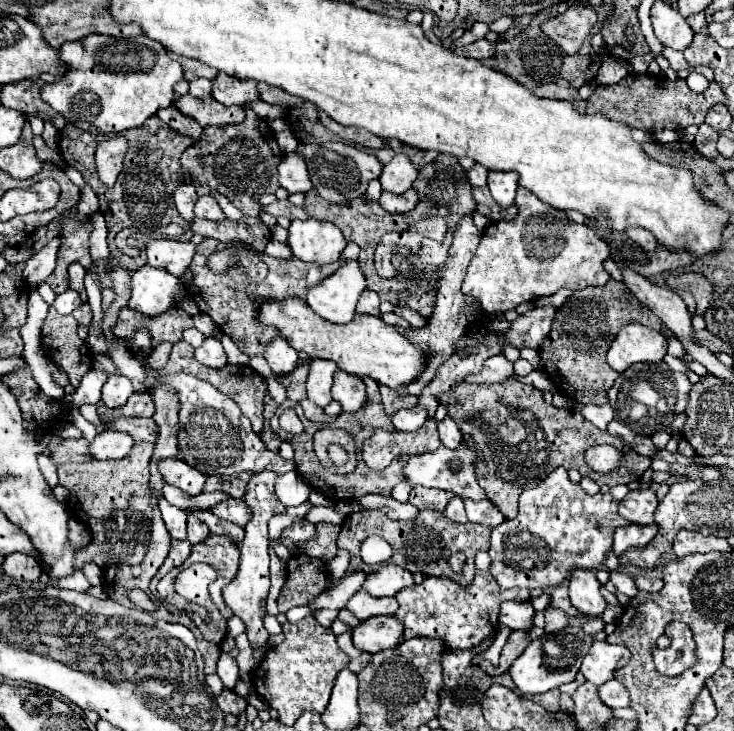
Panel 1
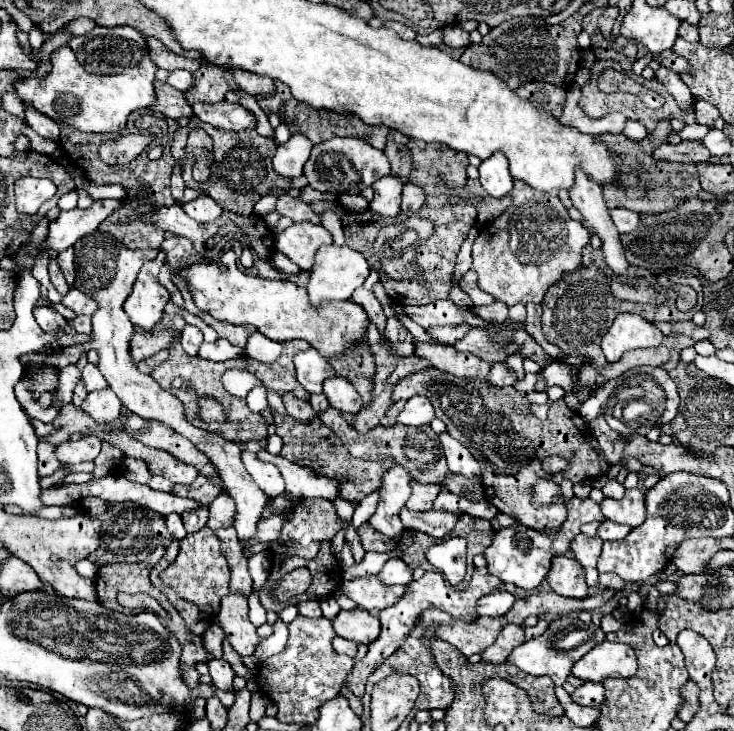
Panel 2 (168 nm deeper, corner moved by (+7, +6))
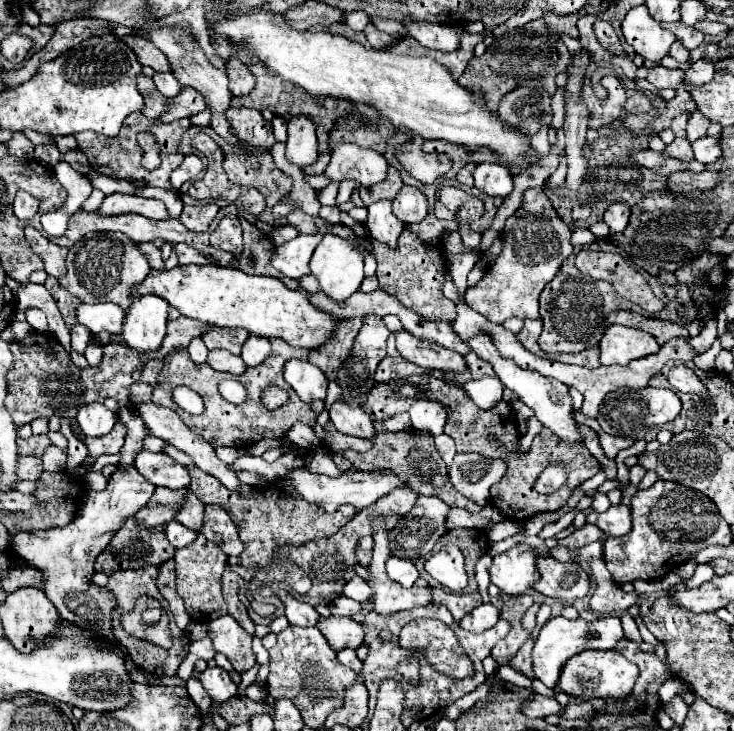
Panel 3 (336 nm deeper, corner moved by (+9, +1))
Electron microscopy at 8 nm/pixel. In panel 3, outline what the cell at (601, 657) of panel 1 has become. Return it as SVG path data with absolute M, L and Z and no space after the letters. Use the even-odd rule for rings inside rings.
M585 651L585 653L577 653L577 657L569 657L569 661L565 663L565 669L561 669L557 689L571 697L617 699L633 691L637 675L639 675L637 665L627 661L617 651ZM611 691L629 691L629 693L611 693Z

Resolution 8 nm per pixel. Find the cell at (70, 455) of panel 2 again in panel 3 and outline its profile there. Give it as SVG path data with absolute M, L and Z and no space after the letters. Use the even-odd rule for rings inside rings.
M53 445L47 447L45 453L41 455L41 463L43 463L45 471L65 471L67 469L65 459L67 459L67 451L61 451Z

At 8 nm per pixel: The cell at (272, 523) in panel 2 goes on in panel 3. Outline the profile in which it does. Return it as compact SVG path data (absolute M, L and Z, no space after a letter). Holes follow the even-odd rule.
M219 505L205 507L205 519L203 519L203 527L199 529L199 533L205 535L207 541L221 547L225 555L237 557L245 549L245 545L241 543L237 535L237 527L229 519L229 513Z

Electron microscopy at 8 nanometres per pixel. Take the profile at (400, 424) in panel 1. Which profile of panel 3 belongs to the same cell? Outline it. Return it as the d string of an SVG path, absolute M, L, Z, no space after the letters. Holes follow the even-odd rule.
M417 399L411 409L411 423L417 431L423 433L431 433L431 435L441 435L445 421L447 421L447 409L443 403L439 401L431 401L431 399Z

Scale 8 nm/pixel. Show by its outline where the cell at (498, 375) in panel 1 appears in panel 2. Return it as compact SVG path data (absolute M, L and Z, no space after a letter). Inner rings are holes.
M415 340L415 352L419 356L425 356L433 364L433 368L455 374L459 378L485 378L493 366L485 360L479 360L477 356L457 352L453 346L433 346Z

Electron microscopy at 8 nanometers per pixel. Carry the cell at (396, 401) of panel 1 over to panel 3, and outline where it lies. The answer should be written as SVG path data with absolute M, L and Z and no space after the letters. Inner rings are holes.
M399 413L399 415L393 415L381 423L375 423L375 429L377 433L389 433L389 431L403 431L403 429L409 429L409 415L407 413Z

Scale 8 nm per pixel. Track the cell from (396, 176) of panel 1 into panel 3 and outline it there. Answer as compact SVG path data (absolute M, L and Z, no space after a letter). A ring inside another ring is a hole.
M377 201L367 209L369 209L367 217L369 239L385 243L389 249L397 247L397 239L405 225L391 213L391 201Z

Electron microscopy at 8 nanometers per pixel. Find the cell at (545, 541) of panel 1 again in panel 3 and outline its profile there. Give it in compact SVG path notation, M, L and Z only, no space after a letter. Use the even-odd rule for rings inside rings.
M515 545L513 549L493 557L489 575L491 583L507 595L523 595L533 583L539 581L535 567L535 553L527 545Z

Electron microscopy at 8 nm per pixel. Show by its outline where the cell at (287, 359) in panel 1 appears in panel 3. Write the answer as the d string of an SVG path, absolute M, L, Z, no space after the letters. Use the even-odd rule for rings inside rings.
M249 337L245 341L245 345L243 345L241 359L245 361L247 367L257 367L257 365L261 365L265 361L269 351L271 351L269 341L265 341L263 337Z

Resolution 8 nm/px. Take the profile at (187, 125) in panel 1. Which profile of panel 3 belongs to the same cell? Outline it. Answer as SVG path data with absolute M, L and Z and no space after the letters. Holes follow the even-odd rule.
M137 75L137 89L141 91L143 99L145 99L145 107L143 107L143 115L149 119L157 119L165 107L167 107L167 97L163 97L155 87L153 81L145 75Z

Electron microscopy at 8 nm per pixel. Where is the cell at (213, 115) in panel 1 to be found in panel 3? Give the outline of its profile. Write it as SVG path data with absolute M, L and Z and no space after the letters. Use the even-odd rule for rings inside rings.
M229 109L227 119L241 141L257 147L275 143L273 125L265 121L257 109Z

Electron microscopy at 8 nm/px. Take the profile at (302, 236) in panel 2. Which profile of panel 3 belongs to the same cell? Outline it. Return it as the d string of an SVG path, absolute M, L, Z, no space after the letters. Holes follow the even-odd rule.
M321 233L297 235L293 241L287 241L273 251L271 265L277 271L281 271L285 277L291 277L291 279L301 279L301 277L309 275L311 273L309 261L321 239L323 239Z

